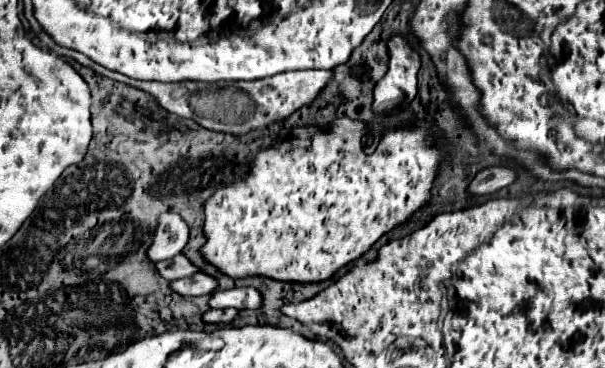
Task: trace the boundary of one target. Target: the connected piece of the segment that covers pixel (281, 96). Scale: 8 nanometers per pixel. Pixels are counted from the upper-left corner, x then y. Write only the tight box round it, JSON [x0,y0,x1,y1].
[31,24,331,134]

